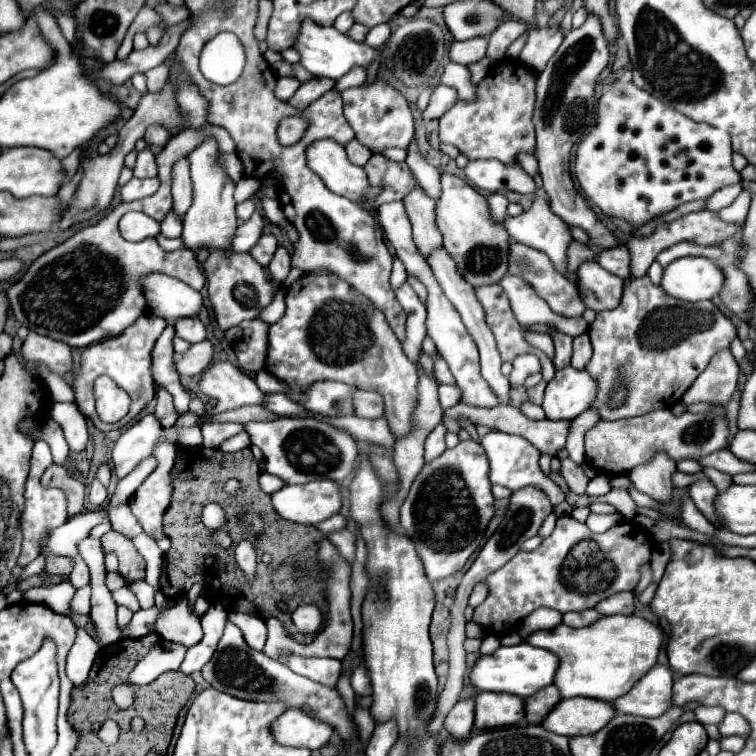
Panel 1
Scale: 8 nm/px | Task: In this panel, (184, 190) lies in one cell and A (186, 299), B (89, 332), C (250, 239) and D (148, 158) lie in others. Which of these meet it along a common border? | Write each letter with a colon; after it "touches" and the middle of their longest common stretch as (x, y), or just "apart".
A: apart
B: touches (171, 181)
C: apart
D: apart

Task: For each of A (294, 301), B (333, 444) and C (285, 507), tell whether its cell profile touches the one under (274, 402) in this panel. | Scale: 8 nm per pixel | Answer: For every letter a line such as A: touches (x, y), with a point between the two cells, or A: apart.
A: touches (293, 401)
B: touches (294, 416)
C: apart

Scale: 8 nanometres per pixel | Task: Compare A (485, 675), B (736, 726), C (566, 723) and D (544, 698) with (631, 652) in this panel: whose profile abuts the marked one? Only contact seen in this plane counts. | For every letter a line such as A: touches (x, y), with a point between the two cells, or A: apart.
A: touches (548, 650)
B: apart
C: touches (589, 697)
D: touches (558, 690)

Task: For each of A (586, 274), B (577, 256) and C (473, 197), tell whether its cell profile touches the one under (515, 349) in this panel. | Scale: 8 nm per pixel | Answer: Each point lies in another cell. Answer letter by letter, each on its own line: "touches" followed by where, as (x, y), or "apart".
A: apart
B: apart
C: touches (485, 285)

